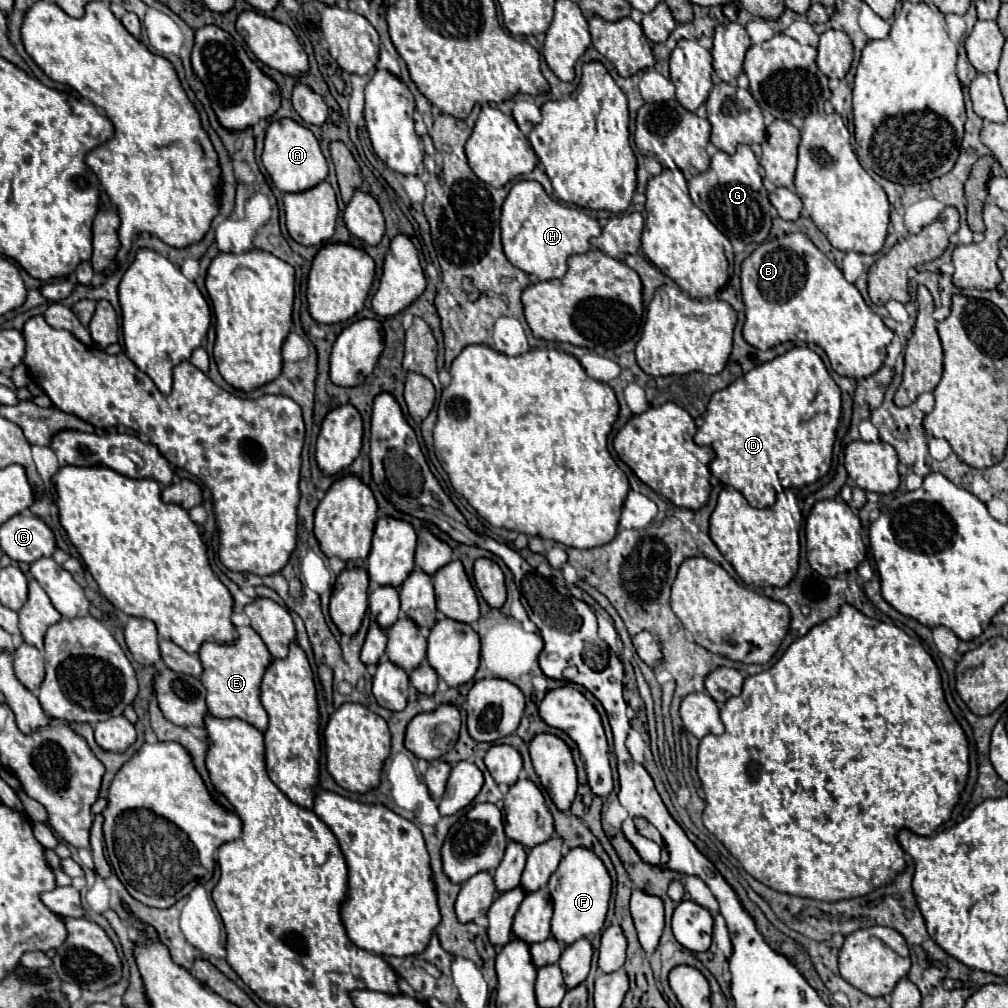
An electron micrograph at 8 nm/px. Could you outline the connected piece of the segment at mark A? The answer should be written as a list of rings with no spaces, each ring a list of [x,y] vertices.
[[[281,118],[269,124],[265,134],[265,150],[261,158],[273,184],[281,192],[301,192],[327,178],[327,160],[321,152],[319,140],[309,128],[301,126],[293,118]]]

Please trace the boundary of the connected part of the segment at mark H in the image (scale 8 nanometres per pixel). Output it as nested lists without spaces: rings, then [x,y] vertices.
[[[517,182],[501,208],[501,240],[507,260],[525,274],[535,274],[539,280],[563,278],[569,256],[589,252],[589,240],[599,234],[601,226],[595,218],[579,208],[553,200],[539,182]]]

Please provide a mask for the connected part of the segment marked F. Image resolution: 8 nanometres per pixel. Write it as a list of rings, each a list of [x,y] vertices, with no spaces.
[[[583,846],[571,848],[567,856],[561,858],[557,870],[551,874],[547,884],[553,900],[553,920],[551,920],[551,936],[565,946],[573,944],[579,938],[591,936],[603,928],[609,896],[611,896],[611,876],[601,862],[601,858]]]

